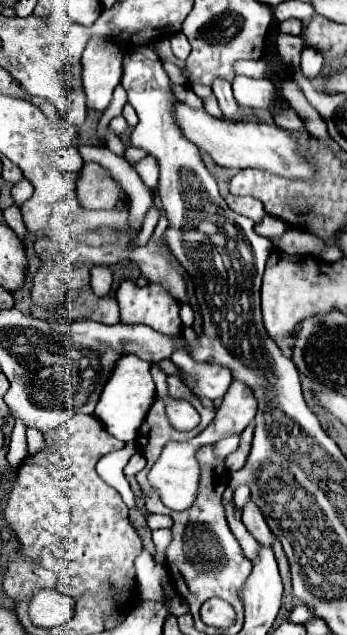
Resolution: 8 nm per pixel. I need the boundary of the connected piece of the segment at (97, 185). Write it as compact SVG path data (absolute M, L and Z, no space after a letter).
M85 161L81 179L77 181L77 193L83 209L113 209L121 189L107 169L93 165L93 161Z

